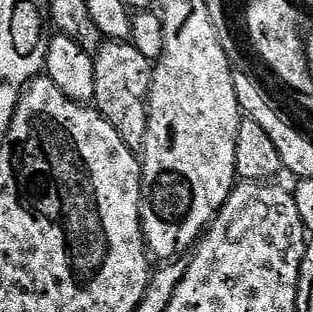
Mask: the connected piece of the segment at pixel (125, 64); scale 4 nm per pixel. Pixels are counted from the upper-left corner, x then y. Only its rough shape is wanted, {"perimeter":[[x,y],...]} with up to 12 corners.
{"perimeter":[[124,40],[94,58],[97,111],[129,147],[146,131],[151,61]]}

